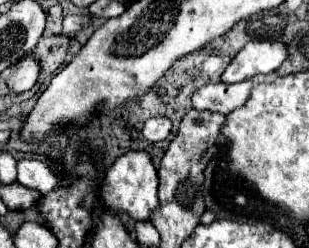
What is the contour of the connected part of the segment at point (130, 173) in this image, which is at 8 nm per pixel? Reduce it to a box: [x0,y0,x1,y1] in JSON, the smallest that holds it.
[100,151,158,221]

